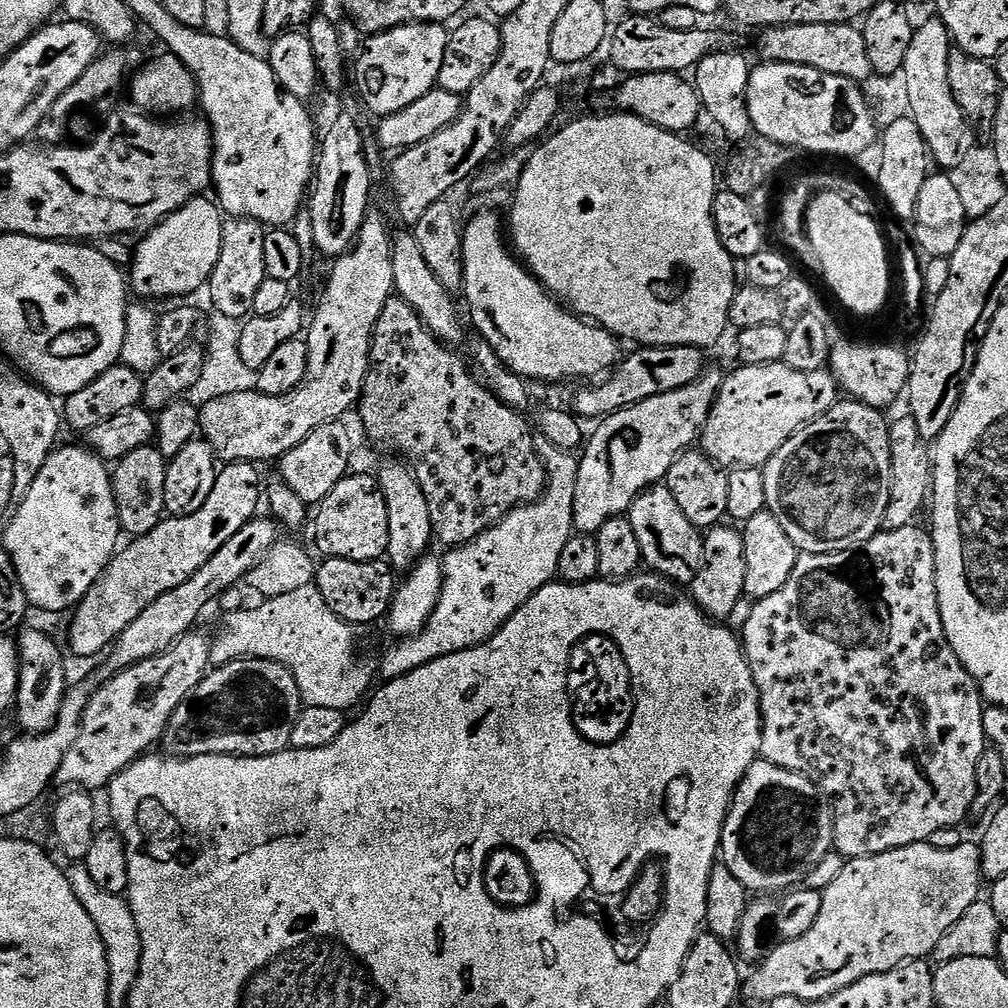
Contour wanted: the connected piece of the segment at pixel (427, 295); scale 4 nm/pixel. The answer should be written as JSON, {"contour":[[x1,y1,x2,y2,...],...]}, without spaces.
{"contour":[[415,231,396,232,392,238,392,257,394,258,394,292,404,299,408,305,420,315,420,320,437,338,456,346,456,343,464,336,464,328,456,317,456,304,453,293,438,282,434,270,426,262,422,254,422,246,418,246,418,238]]}

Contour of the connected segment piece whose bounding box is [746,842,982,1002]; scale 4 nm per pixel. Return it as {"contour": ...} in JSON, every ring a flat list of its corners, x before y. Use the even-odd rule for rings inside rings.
{"contour":[[925,842,902,846,898,850,890,850,877,856,847,861,842,874,838,874,838,878,834,878,834,882,830,882,830,886,823,889,822,911,818,913,818,919,814,922,814,926,806,934,802,934,802,938,777,943,777,948,773,952,771,949,764,959,759,961,757,968,760,969,749,980,747,977,747,995,749,992,754,999,764,1000,764,1002,771,1002,774,998,802,998,809,1002,825,1000,830,994,838,994,838,990,846,990,846,986,850,986,870,974,882,974,894,970,900,964,906,964,910,960,923,960,931,957,936,951,938,942,942,942,946,930,950,930,950,926,954,926,954,922,958,922,958,918,962,918,962,914,966,914,966,910,970,910,970,906,974,906,974,902,981,899,980,884,982,885,980,850,975,843,961,842,953,848,935,848,932,843]]}

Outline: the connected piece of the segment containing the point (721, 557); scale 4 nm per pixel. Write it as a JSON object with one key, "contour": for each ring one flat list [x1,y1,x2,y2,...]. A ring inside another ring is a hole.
{"contour":[[721,522,703,533,704,549,702,550,702,566,698,566,698,574,690,585,690,595,696,605,704,611,704,615,717,622,728,622,736,612,740,600,745,599,746,586,746,546,741,529]]}

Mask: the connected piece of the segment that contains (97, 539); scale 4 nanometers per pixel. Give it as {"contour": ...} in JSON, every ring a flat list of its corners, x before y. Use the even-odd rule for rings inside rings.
{"contour":[[57,447,46,458,42,470,38,470,30,490,18,506,12,521,3,529,2,536,3,551,12,560,29,605,33,609,41,608,44,612,67,613,75,609,90,586,94,586,97,578,104,573,122,540,109,465,87,447]]}

